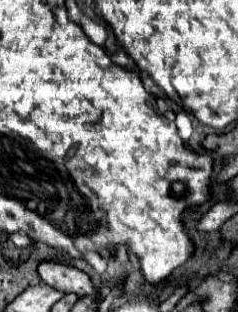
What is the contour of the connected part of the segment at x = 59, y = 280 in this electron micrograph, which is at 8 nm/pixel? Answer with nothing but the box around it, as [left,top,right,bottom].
[37,260,95,296]

